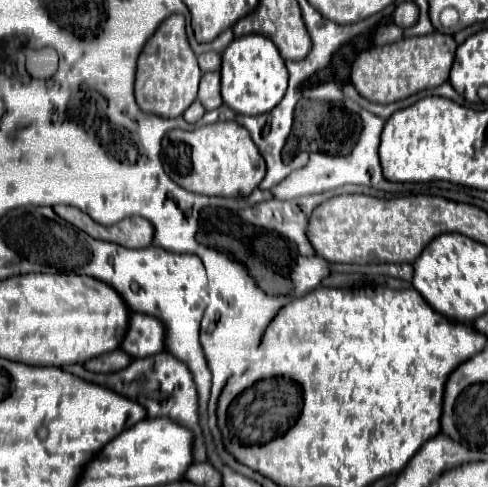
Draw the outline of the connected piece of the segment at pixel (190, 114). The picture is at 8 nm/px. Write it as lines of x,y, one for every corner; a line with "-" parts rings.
194,100
194,104
184,112
184,120
186,122
198,122
202,116
204,116
204,106
198,102
198,100

